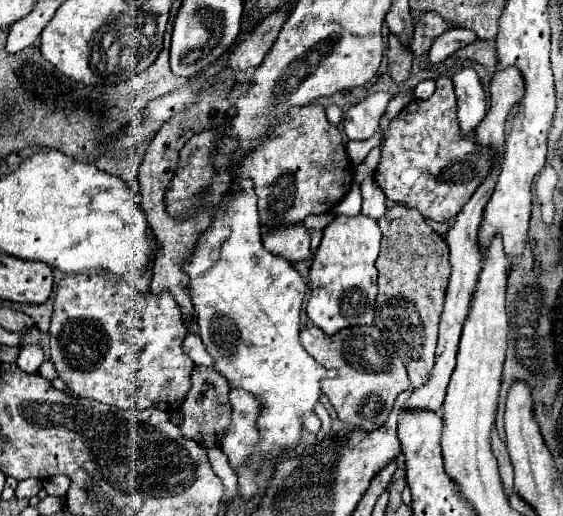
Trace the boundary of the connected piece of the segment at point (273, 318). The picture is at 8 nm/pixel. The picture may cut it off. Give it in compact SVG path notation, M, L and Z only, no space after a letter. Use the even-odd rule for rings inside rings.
M240 177L240 193L230 191L222 197L222 201L214 207L212 223L200 239L196 241L196 249L192 255L182 263L184 273L190 277L190 295L196 311L198 335L202 337L208 353L214 357L214 369L222 373L230 387L244 389L254 393L262 403L258 413L258 429L260 429L260 445L256 457L242 469L238 469L238 485L246 499L254 495L256 489L256 475L264 459L276 457L288 447L298 445L302 433L302 413L314 411L314 405L320 401L320 381L330 377L328 373L300 343L300 311L302 301L306 297L308 285L300 277L300 273L292 267L290 261L284 257L274 257L262 245L260 237L260 215L258 215L258 197L254 193L252 181Z

